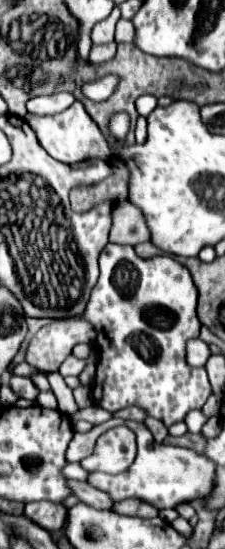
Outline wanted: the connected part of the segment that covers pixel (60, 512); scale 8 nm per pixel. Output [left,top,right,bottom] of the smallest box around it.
[25,501,67,531]

